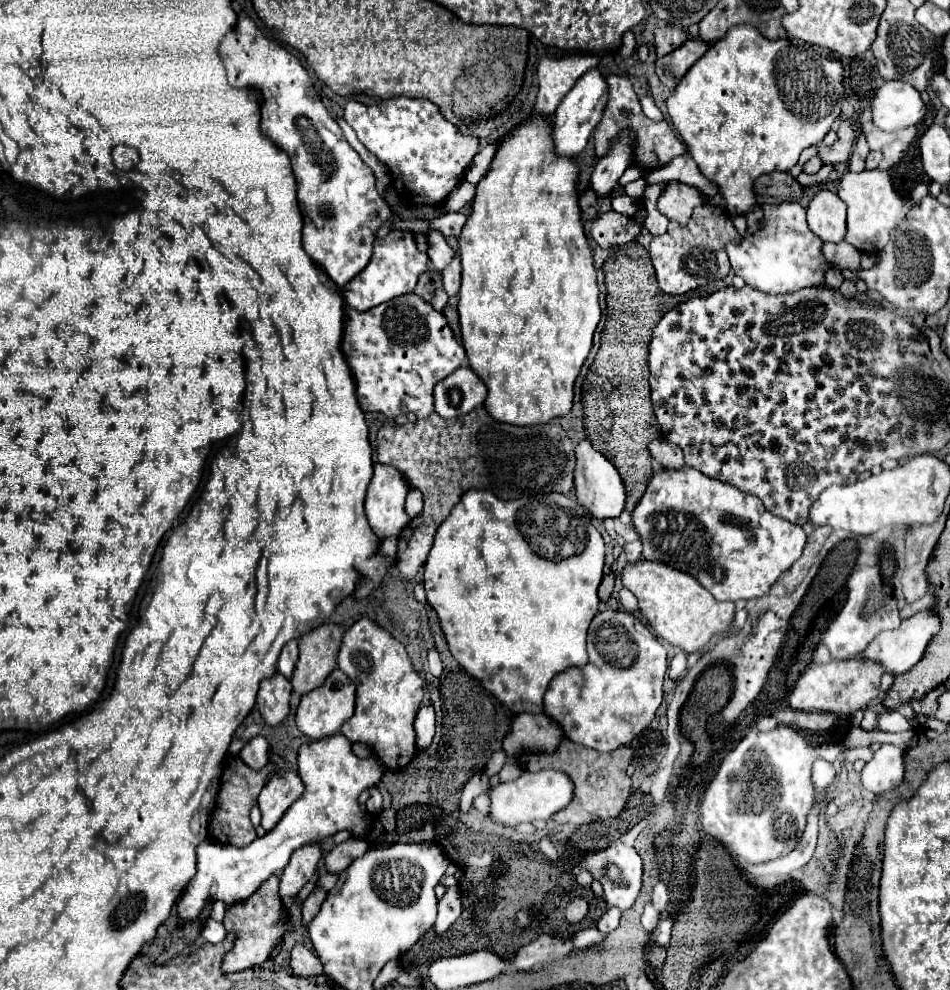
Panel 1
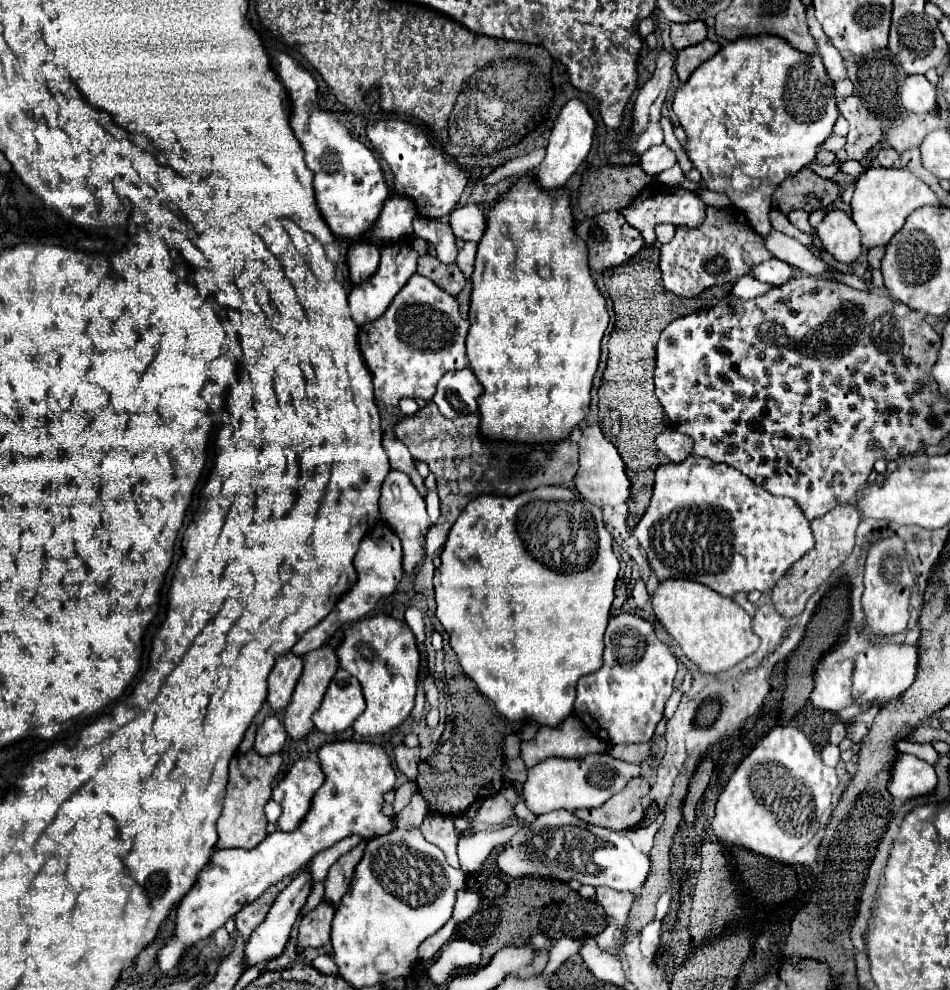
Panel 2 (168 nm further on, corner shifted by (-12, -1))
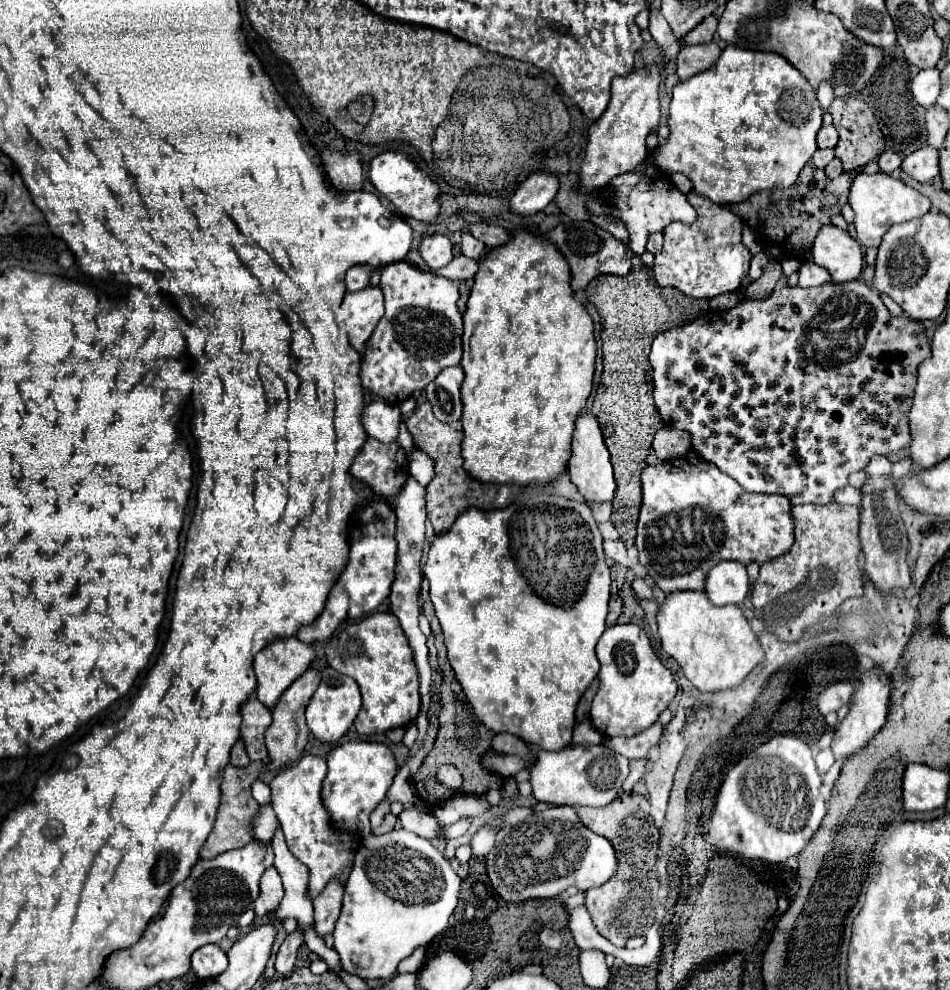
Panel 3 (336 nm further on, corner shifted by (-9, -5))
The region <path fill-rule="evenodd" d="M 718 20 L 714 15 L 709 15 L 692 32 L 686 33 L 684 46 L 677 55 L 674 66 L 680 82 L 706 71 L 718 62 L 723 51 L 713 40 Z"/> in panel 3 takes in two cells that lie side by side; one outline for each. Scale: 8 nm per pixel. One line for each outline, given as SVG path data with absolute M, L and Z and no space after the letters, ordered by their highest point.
M714 15L704 18L703 22L698 23L692 32L686 33L683 44L688 46L713 42L714 34L717 32L718 20Z
M715 41L705 44L683 46L674 66L680 82L713 67L723 51Z

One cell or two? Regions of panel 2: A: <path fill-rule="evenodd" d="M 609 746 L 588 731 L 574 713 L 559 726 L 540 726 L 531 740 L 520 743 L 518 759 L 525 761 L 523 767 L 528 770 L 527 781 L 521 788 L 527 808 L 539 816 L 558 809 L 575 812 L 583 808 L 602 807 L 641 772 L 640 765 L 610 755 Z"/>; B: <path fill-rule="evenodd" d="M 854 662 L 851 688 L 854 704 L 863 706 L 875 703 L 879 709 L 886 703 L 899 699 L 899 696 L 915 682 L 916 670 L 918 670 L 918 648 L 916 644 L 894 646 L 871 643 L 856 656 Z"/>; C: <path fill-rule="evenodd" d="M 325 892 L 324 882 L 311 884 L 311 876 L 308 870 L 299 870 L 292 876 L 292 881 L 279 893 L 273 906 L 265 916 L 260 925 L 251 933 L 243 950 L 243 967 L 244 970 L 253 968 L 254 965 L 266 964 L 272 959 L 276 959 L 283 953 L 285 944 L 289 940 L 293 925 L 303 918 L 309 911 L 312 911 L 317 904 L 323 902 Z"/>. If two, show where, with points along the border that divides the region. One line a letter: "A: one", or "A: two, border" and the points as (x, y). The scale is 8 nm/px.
A: two, border (607, 752), (587, 753), (581, 757), (547, 756), (528, 770)
B: one
C: two, border (312, 886), (299, 911), (300, 917)

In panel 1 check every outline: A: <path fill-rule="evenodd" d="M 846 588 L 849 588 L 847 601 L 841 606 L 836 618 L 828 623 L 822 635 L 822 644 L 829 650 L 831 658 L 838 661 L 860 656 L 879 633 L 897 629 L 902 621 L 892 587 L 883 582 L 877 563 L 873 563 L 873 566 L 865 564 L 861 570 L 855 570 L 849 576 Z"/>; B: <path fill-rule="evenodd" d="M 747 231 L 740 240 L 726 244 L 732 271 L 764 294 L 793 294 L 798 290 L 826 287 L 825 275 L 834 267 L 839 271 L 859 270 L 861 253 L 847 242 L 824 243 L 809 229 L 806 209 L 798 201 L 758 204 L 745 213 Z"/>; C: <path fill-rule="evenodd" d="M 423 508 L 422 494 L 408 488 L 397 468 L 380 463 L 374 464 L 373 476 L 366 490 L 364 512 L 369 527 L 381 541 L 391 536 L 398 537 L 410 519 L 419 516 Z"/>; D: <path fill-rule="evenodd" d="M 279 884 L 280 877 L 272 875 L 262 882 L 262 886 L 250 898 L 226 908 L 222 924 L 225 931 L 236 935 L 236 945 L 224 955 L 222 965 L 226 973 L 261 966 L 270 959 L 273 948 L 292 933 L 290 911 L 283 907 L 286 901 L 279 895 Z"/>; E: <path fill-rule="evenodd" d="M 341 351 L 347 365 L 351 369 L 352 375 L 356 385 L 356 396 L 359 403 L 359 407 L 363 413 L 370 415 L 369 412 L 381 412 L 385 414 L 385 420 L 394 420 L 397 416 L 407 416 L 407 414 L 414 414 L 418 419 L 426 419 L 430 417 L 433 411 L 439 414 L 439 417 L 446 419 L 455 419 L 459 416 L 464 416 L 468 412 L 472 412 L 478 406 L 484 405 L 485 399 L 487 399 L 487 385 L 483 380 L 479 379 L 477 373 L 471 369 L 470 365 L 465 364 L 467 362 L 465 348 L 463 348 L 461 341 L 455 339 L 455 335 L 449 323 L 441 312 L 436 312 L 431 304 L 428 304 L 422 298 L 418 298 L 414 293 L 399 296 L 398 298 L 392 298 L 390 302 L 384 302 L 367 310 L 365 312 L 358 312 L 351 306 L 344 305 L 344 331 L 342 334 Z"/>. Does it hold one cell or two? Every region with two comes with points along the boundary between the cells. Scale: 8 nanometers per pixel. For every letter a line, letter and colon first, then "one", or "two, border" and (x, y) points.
A: one
B: two, border (823, 242), (822, 254), (833, 267)
C: two, border (409, 488), (403, 507), (409, 519)
D: one
E: two, border (464, 364), (462, 363), (434, 387), (434, 410)

